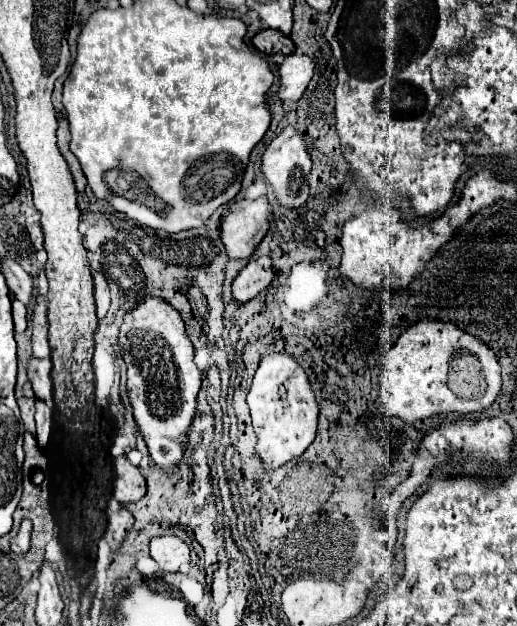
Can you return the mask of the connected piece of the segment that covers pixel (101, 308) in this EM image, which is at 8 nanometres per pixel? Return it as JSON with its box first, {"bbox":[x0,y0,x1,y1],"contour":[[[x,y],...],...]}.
{"bbox":[94,274,110,318],"contour":[[[102,274],[94,276],[94,298],[96,298],[96,314],[98,318],[104,318],[110,308],[110,290]]]}

